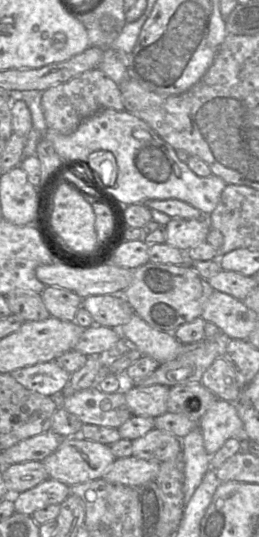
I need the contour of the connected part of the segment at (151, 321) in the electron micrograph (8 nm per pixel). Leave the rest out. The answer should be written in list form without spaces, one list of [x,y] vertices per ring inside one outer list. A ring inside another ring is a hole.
[[[147,262],[134,269],[133,279],[123,292],[135,314],[153,328],[174,333],[181,325],[201,317],[204,305],[214,289],[187,265]]]

